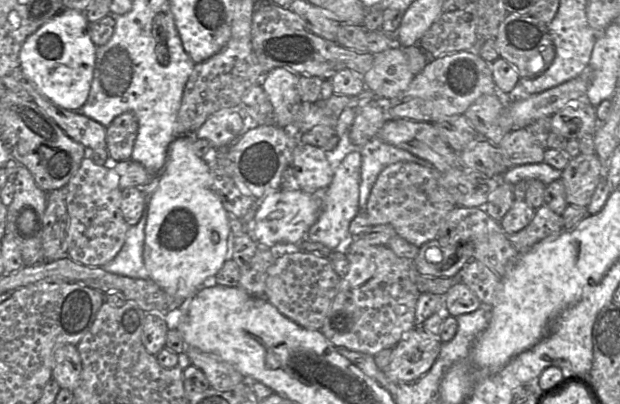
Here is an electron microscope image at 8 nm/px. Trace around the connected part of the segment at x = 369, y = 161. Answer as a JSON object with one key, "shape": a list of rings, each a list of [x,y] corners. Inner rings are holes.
{"shape":[[[375,137],[358,147],[361,154],[361,178],[359,187],[359,212],[366,213],[367,200],[372,187],[387,166],[397,162],[412,162],[421,166],[430,166],[430,163],[414,154],[395,147],[382,139]]]}

